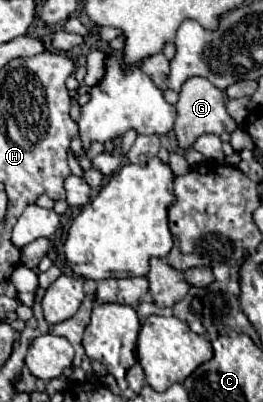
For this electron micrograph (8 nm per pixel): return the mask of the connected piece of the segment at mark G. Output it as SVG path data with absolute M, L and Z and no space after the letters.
M190 77L182 85L180 99L176 103L176 111L178 111L178 117L176 117L176 123L174 123L174 133L176 133L178 147L182 151L190 149L200 135L206 135L206 133L222 135L224 131L232 133L232 131L236 131L240 127L226 111L224 93L220 89L216 89L214 85L210 85L210 81L206 81L204 77Z

